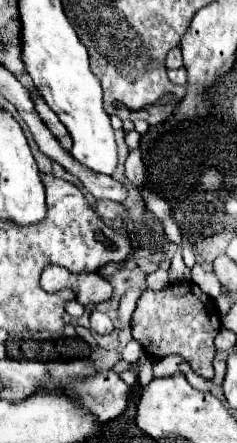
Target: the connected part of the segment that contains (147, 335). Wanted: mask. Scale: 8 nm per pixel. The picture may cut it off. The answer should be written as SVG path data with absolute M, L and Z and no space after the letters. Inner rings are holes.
M194 282L170 284L160 292L144 290L136 310L132 314L132 336L144 350L154 354L154 358L164 358L170 354L180 354L192 370L202 378L212 378L214 368L214 338L220 330L220 316L210 296L206 296Z

